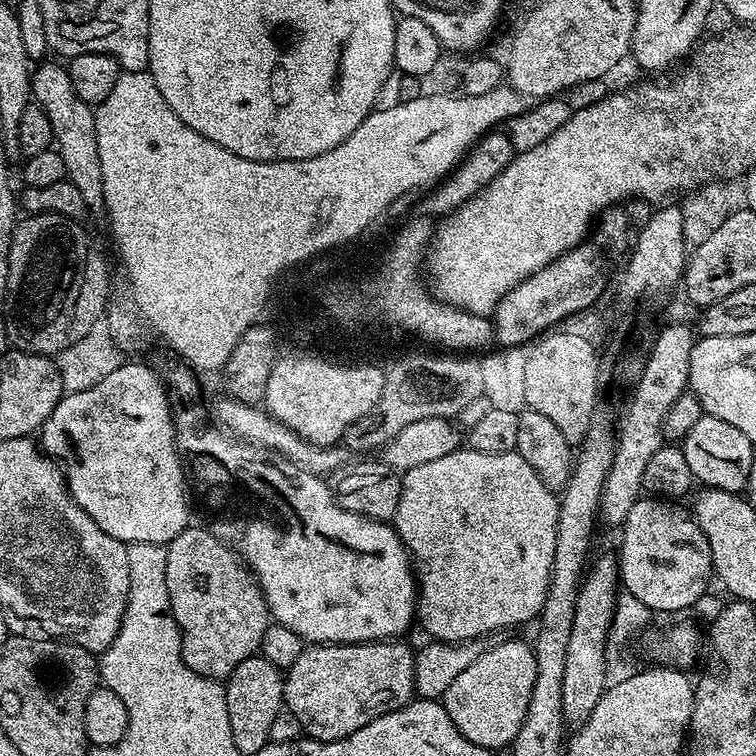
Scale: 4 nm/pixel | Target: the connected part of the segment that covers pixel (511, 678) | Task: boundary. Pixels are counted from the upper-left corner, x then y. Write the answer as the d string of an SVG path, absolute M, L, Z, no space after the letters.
M520 640L493 643L471 666L462 670L454 682L450 682L442 698L446 714L450 714L450 722L454 722L470 742L493 750L507 749L518 730L522 730L537 674L538 662L531 643L523 644Z

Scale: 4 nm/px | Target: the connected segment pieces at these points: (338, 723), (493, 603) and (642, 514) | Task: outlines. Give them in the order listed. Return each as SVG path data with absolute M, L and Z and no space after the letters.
M395 639L375 640L365 644L308 644L305 646L298 662L294 662L294 666L287 668L284 678L284 703L287 711L292 711L293 718L304 727L303 735L314 740L346 738L350 734L354 734L354 730L362 730L362 726L366 726L366 722L374 722L374 718L378 718L382 714L390 714L410 703L416 696L416 687L414 686L414 662L416 658L413 649L410 650L406 645L400 643L404 642Z
M467 446L461 447L455 452L446 454L446 458L438 458L435 462L422 462L422 466L414 466L414 470L403 473L400 481L400 501L398 502L398 510L394 517L394 527L400 541L404 543L404 547L408 549L408 555L412 561L412 567L416 573L416 582L418 585L418 624L421 624L426 631L429 632L433 641L442 644L461 644L467 640L479 640L481 638L491 637L491 632L500 632L503 628L516 628L519 624L528 624L537 619L542 610L542 602L546 602L546 590L550 586L550 574L554 566L554 542L558 538L558 512L560 510L560 501L557 493L551 492L542 482L542 478L538 478L538 474L534 474L534 470L530 466L530 462L526 462L526 458L522 458L517 451L507 452L506 454L482 454L478 450Z
M641 498L630 506L630 514L626 514L620 536L620 578L623 591L634 594L638 602L646 602L653 613L680 612L683 608L691 609L709 591L708 579L713 579L712 555L706 542L706 534L698 526L695 515L671 499Z

